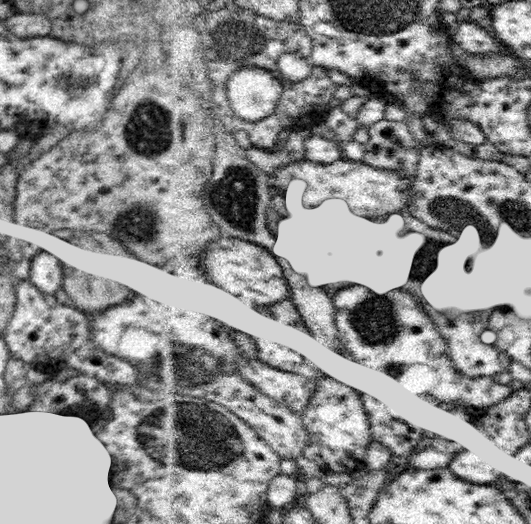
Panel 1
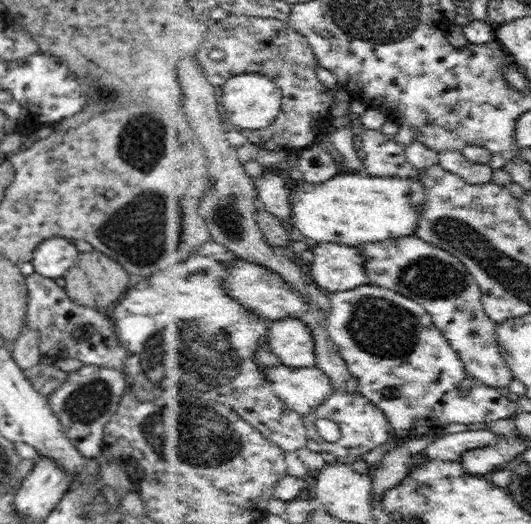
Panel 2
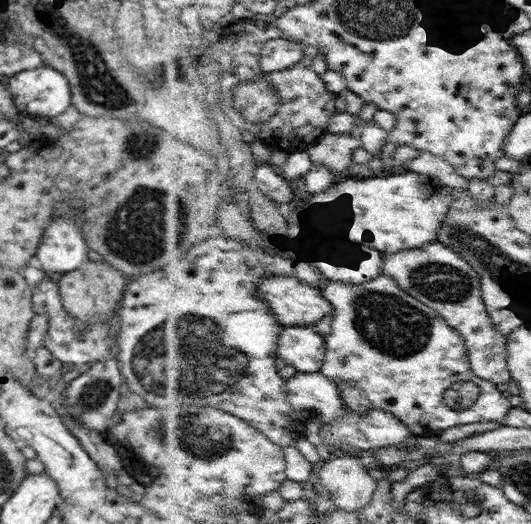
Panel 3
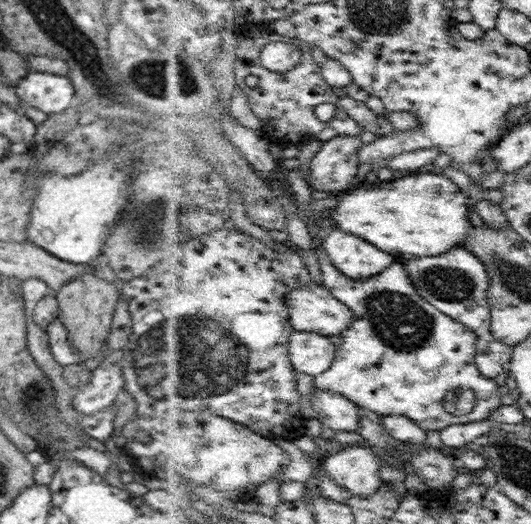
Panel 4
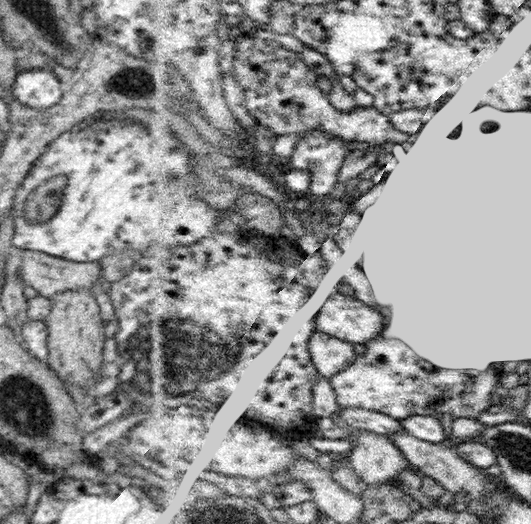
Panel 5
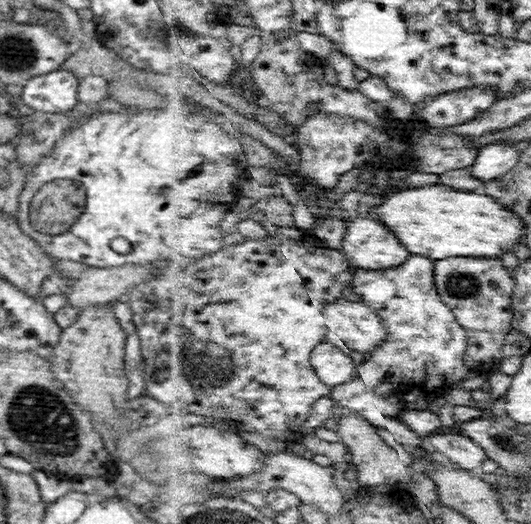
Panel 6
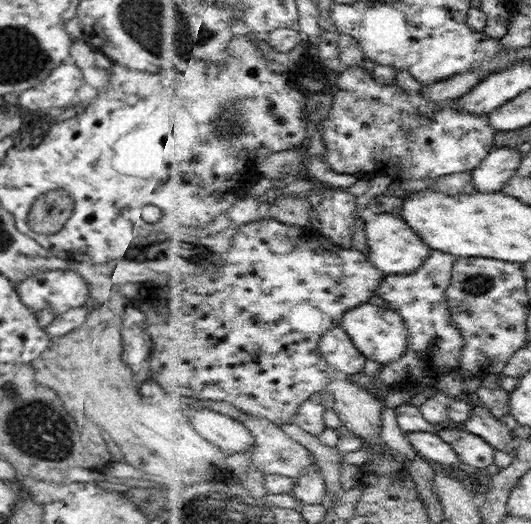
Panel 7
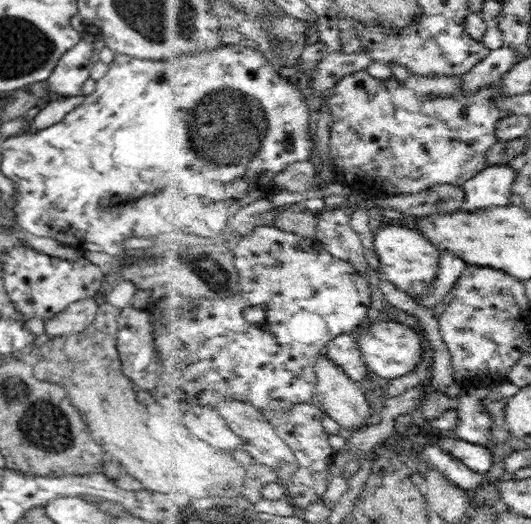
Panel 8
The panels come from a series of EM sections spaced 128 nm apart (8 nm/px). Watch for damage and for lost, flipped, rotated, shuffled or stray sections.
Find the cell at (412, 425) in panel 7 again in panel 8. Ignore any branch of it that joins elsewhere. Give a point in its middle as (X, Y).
(481, 458)

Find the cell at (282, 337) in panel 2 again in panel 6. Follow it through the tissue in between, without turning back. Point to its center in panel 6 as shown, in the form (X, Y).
(338, 368)

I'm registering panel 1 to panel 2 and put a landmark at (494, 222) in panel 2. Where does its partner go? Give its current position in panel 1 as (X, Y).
(502, 206)

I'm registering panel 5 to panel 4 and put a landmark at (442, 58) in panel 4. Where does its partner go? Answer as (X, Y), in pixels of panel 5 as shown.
(429, 57)

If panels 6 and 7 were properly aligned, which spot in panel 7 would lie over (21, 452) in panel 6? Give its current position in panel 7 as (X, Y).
(14, 454)

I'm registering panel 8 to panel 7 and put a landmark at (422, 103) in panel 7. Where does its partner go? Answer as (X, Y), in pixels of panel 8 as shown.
(419, 112)

